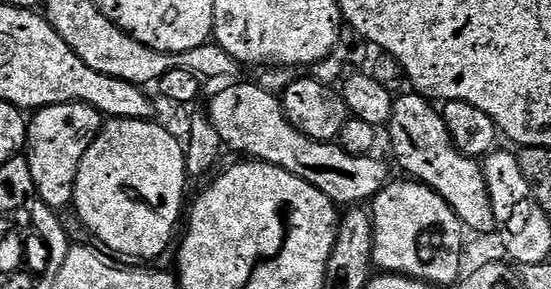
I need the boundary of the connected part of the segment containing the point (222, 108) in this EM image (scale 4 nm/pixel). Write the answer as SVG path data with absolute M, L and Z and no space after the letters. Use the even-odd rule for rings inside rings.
M236 83L220 91L212 99L212 108L206 113L214 128L218 129L223 146L241 151L241 156L252 161L269 163L302 177L317 187L337 205L364 205L372 201L389 182L388 167L380 159L369 155L346 153L339 142L312 140L303 135L289 121L283 102L256 83Z

